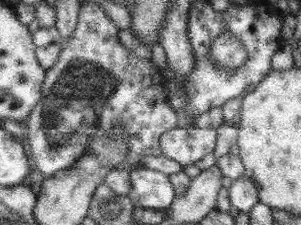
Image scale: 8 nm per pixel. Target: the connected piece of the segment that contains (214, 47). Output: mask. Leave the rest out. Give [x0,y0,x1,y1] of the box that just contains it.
[209,29,247,70]

